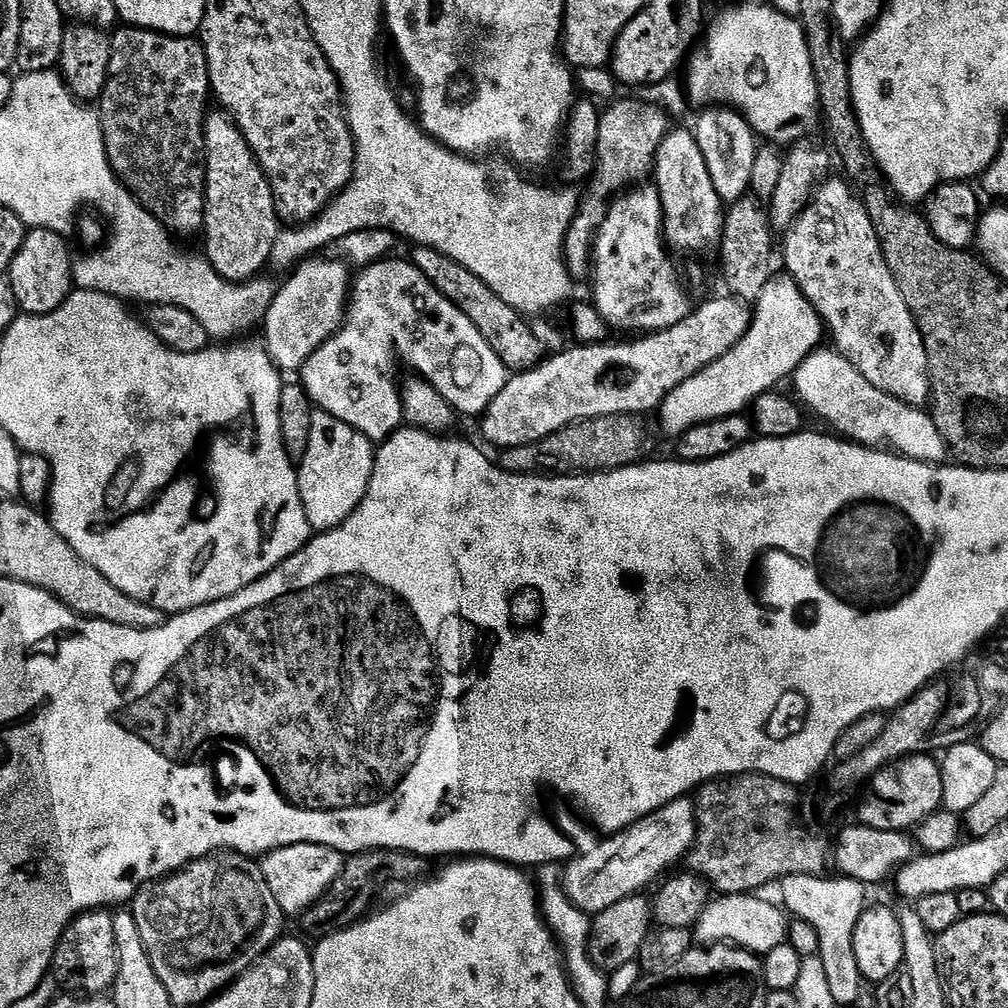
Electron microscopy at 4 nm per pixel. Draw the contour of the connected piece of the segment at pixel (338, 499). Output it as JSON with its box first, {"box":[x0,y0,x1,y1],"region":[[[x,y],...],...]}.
{"box":[298,411,376,533],"region":[[[313,411],[310,418],[310,446],[298,462],[298,490],[306,518],[313,533],[338,528],[350,514],[354,514],[362,498],[368,493],[374,470],[376,453],[373,441],[366,439],[354,426],[346,426],[334,414]]]}

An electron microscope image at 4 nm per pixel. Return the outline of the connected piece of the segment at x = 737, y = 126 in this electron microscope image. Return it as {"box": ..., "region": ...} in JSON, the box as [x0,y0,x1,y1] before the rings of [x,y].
{"box":[694,106,758,202],"region":[[[716,106],[704,110],[700,121],[694,125],[698,150],[702,150],[702,158],[706,158],[706,170],[710,170],[710,179],[714,182],[714,190],[718,190],[720,199],[725,202],[741,200],[750,192],[750,173],[754,171],[754,158],[758,147],[758,137],[752,128],[744,121],[740,112],[728,106]]]}

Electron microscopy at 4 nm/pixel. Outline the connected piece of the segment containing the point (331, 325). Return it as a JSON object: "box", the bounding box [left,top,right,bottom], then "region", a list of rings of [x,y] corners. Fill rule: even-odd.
{"box":[262,258,350,374],"region":[[[324,258],[303,261],[291,273],[293,276],[277,287],[268,315],[262,321],[263,347],[267,348],[270,358],[284,374],[299,373],[310,354],[323,346],[346,319],[346,309],[350,304],[349,265],[336,258],[320,259]]]}

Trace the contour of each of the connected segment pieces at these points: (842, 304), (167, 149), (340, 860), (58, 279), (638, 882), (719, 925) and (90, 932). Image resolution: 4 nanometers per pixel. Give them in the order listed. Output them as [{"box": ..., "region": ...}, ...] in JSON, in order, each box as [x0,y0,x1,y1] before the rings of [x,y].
[{"box":[782,178,932,408],"region":[[[830,178],[823,181],[808,203],[807,207],[797,217],[795,223],[791,225],[782,240],[782,248],[784,244],[784,254],[782,250],[782,262],[786,264],[785,271],[799,286],[803,292],[803,296],[814,306],[816,313],[825,324],[825,329],[829,334],[831,343],[835,351],[840,353],[866,380],[870,382],[870,386],[878,386],[878,390],[882,390],[882,394],[890,394],[894,398],[898,398],[902,402],[906,402],[915,408],[924,408],[926,402],[932,398],[932,379],[930,378],[930,370],[928,369],[928,359],[926,358],[926,346],[922,334],[918,330],[918,326],[914,322],[914,314],[910,314],[910,306],[906,306],[906,298],[902,298],[902,290],[898,290],[898,282],[894,282],[894,274],[890,274],[890,266],[886,266],[886,258],[882,254],[882,246],[880,240],[876,237],[876,227],[874,222],[866,211],[861,197],[853,190],[853,187],[845,180],[835,180]]]},{"box":[98,26,210,237],"region":[[[131,26],[117,27],[111,37],[110,66],[98,115],[112,173],[173,237],[197,235],[204,227],[204,117],[210,108],[204,47],[192,36],[166,36]]]},{"box":[258,844,345,918],"region":[[[295,844],[265,852],[259,857],[258,863],[262,878],[266,878],[266,886],[270,886],[270,894],[274,894],[274,902],[278,902],[285,917],[296,918],[318,903],[322,894],[326,894],[334,878],[338,878],[343,870],[344,861],[345,857],[341,853],[321,844]]]},{"box":[6,228,74,316],"region":[[[33,228],[24,237],[24,244],[13,258],[6,273],[9,282],[14,286],[14,298],[18,298],[21,309],[30,316],[45,316],[58,306],[74,290],[72,283],[72,265],[74,256],[68,253],[64,245],[65,237],[59,232],[45,228]]]},{"box":[564,798,697,914],"region":[[[688,798],[671,800],[666,806],[641,818],[637,824],[604,838],[585,856],[577,855],[567,861],[564,868],[567,895],[583,912],[595,914],[606,910],[606,906],[614,906],[614,902],[622,902],[622,898],[643,893],[647,884],[655,885],[667,868],[687,857],[696,843],[697,827],[693,801]]]},{"box":[694,894,790,954],"region":[[[756,894],[743,896],[717,895],[708,903],[702,918],[696,923],[694,936],[701,945],[731,944],[737,948],[745,948],[748,952],[766,954],[774,950],[774,946],[785,943],[790,927],[789,917],[783,907],[771,904],[768,900],[759,900]]]},{"box":[55,908,118,994],"region":[[[94,908],[75,916],[66,926],[56,947],[55,971],[61,981],[73,984],[84,994],[104,994],[111,989],[118,974],[118,946],[114,938],[114,922],[111,911]]]}]

